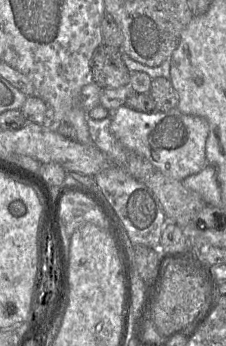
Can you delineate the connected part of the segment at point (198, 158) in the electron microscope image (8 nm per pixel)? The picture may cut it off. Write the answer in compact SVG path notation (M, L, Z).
M122 105L112 111L111 132L128 151L144 157L164 175L178 181L200 172L208 164L207 121L199 116L183 114L178 109L145 113Z

